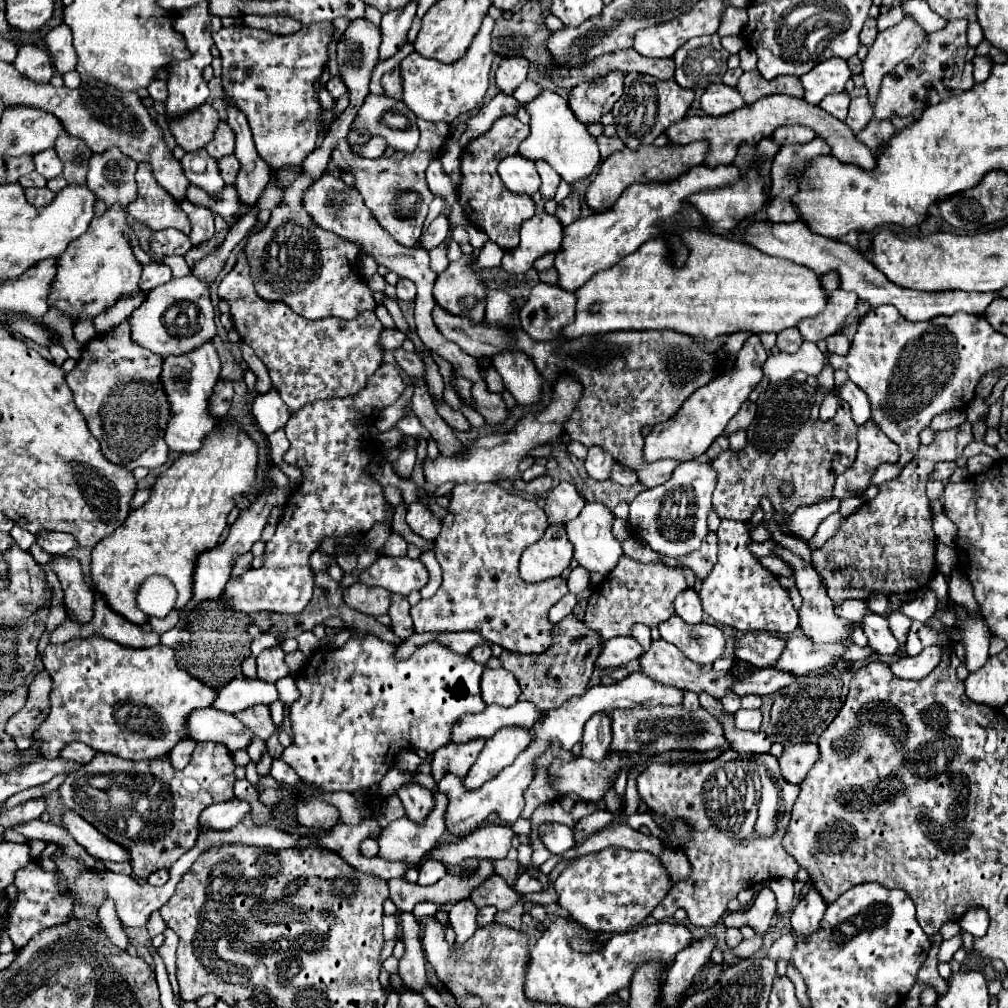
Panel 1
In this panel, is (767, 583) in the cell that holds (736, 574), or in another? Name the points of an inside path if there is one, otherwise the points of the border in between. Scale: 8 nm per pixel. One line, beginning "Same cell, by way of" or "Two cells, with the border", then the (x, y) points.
Same cell, by way of (741, 584), (766, 575)

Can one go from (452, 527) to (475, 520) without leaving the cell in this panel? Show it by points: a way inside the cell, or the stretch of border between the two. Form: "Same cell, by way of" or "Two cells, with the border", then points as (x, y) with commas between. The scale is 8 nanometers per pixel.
Same cell, by way of (464, 526)

